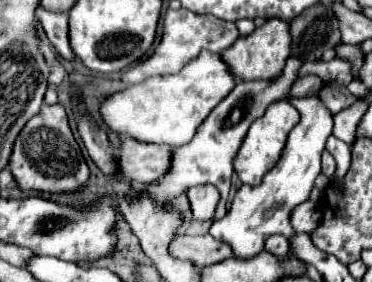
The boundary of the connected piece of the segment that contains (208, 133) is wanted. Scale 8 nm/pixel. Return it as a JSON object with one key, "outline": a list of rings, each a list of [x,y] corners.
{"outline":[[[289,56],[287,66],[283,74],[277,80],[251,80],[251,82],[239,82],[233,92],[207,116],[207,120],[201,124],[193,140],[185,146],[179,146],[173,150],[173,164],[169,174],[163,176],[159,184],[143,186],[157,202],[169,202],[171,198],[179,196],[183,190],[199,184],[213,184],[219,190],[220,201],[215,211],[214,220],[221,219],[227,212],[226,202],[231,186],[231,174],[233,174],[233,158],[243,142],[243,136],[247,134],[251,122],[259,118],[269,104],[285,100],[289,96],[289,90],[293,82],[297,80],[297,72],[301,68],[301,60],[295,56]]]}

